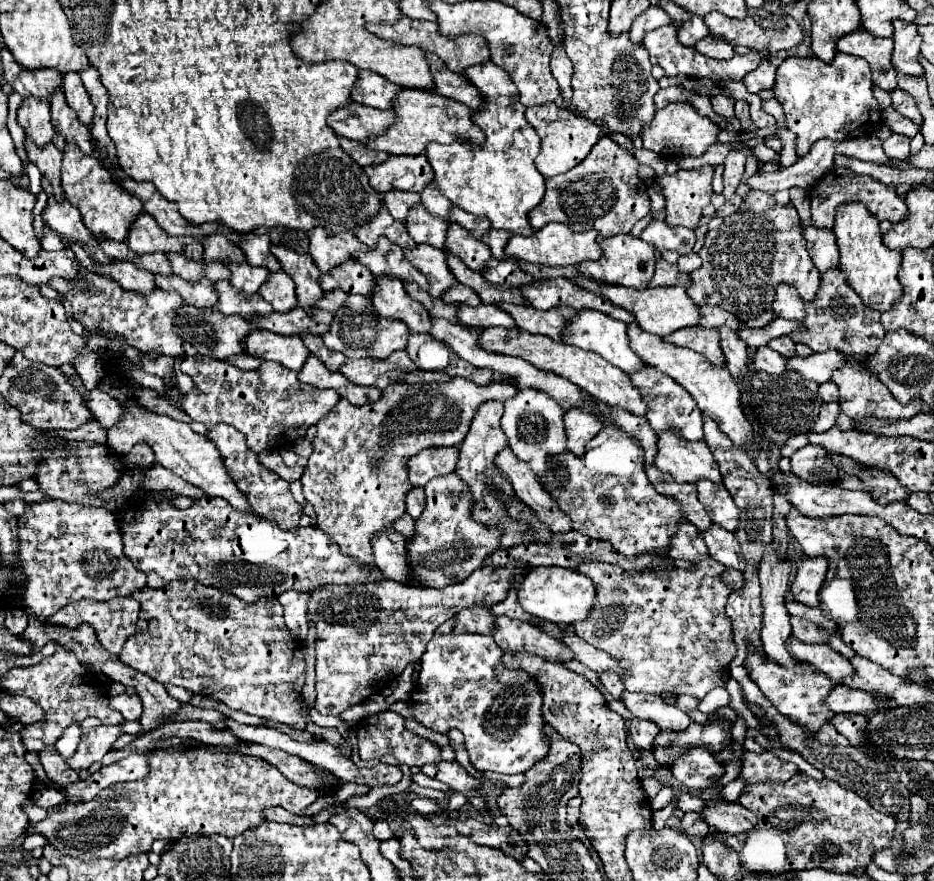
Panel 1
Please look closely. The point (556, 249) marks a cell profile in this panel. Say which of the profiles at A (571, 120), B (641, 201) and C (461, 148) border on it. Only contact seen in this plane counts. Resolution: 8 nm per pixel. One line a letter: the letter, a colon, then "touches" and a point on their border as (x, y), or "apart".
A: apart
B: touches (568, 226)
C: touches (523, 235)

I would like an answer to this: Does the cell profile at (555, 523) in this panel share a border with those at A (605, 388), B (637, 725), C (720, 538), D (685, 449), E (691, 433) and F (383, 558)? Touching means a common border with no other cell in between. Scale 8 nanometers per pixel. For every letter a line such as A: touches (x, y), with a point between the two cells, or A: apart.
A: apart
B: apart
C: apart
D: apart
E: apart
F: apart

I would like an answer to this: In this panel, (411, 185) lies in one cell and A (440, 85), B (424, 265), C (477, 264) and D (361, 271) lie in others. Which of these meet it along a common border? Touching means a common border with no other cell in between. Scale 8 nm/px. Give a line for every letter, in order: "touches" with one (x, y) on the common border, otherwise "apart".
A: apart
B: apart
C: apart
D: apart

